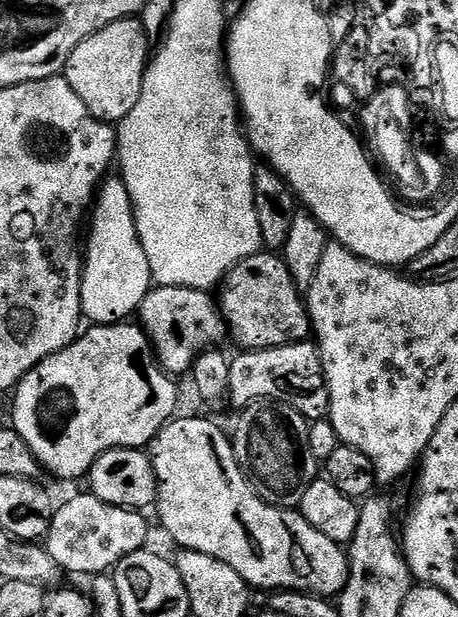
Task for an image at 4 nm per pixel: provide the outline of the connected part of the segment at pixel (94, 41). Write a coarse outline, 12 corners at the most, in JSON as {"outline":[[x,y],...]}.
{"outline":[[139,19],[110,22],[62,75],[95,120],[119,125],[150,59]]}

